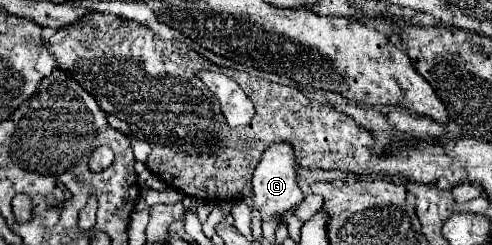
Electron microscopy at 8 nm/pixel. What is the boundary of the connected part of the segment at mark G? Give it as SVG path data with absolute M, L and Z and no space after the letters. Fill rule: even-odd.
M279 142L279 144L271 144L271 148L267 148L261 156L261 162L255 168L253 174L253 202L251 206L259 210L261 220L275 220L277 226L279 224L287 224L287 214L293 214L297 210L297 206L303 202L305 194L299 190L297 186L297 166L295 166L295 158L293 158L293 150L287 142Z

